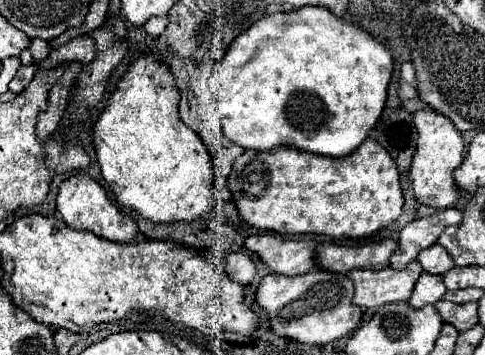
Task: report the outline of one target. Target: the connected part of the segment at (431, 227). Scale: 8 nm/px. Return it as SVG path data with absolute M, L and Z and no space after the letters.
M442 209L436 211L430 217L416 219L408 223L398 237L398 251L390 257L390 267L392 269L406 269L410 261L416 259L416 255L434 245L444 227L448 225L458 225L462 221L462 213L458 209Z

